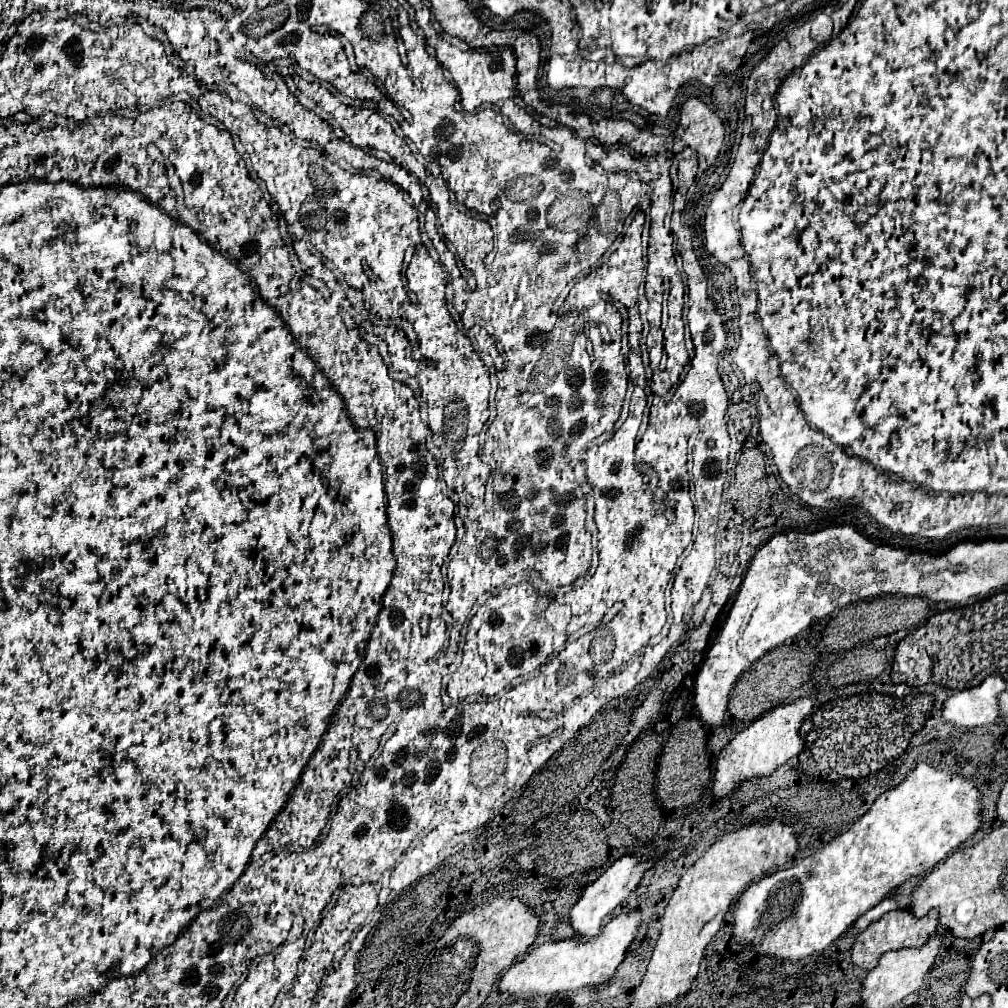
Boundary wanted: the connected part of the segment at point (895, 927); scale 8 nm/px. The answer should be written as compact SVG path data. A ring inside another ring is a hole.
M894 910L884 914L880 920L872 922L854 942L852 946L852 962L864 970L872 970L878 958L888 952L888 950L898 950L898 948L918 948L922 946L930 936L934 936L938 926L938 910L930 910L924 918L912 916L908 910Z

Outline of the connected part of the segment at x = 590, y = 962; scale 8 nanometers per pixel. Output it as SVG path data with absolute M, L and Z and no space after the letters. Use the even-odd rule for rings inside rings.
M630 912L612 918L606 924L606 928L602 928L602 932L592 940L582 940L574 936L568 940L546 942L502 974L498 982L498 992L526 998L526 996L552 996L568 990L574 992L590 984L602 984L614 974L616 966L624 960L624 952L634 940L638 926L640 926L640 914Z

